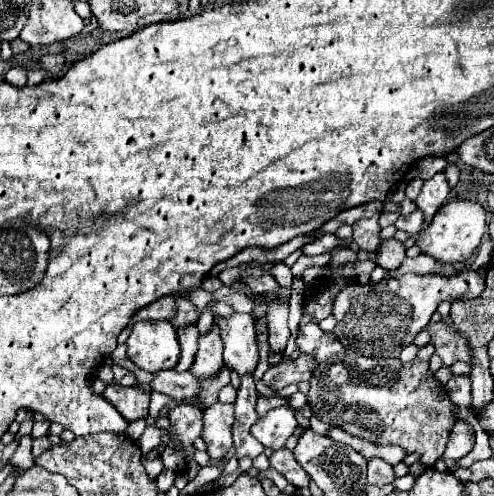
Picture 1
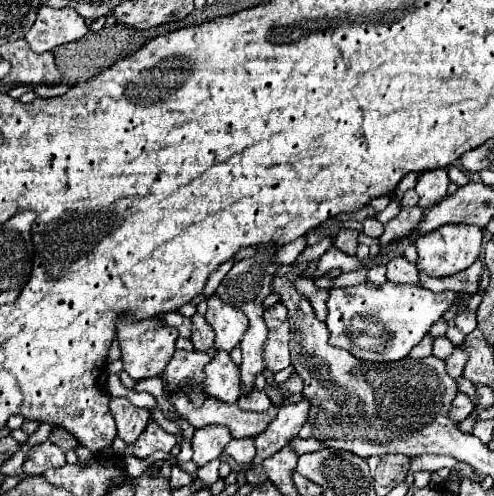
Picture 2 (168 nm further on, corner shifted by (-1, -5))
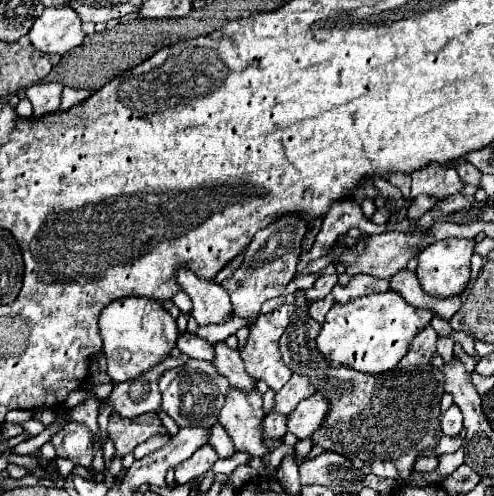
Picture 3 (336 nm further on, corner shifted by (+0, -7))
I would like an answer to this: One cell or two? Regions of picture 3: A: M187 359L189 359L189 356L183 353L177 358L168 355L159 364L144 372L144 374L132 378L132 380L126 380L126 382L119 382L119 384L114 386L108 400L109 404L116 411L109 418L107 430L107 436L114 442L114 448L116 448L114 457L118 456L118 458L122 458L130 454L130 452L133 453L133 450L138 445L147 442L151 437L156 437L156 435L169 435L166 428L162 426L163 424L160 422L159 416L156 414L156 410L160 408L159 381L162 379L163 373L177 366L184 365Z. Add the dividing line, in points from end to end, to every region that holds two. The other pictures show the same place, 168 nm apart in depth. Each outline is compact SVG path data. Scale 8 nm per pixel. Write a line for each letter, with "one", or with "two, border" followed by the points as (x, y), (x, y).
A: two, border (115, 413), (117, 412), (124, 416), (132, 416), (150, 411), (155, 413)

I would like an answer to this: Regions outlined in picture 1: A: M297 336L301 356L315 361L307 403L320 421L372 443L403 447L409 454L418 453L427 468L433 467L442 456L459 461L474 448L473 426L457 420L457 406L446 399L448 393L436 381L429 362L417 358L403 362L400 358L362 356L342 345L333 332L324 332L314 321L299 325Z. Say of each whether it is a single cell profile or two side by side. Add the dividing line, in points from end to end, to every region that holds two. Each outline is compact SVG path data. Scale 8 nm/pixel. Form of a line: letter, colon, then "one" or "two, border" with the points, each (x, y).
A: two, border (457, 420), (451, 428), (442, 453), (443, 455)

